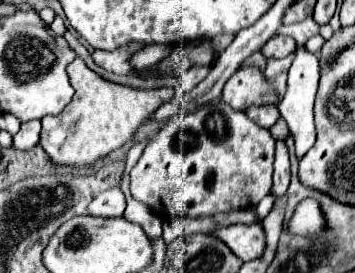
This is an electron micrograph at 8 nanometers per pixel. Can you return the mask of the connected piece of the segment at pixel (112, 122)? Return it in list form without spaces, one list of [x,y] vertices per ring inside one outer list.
[[[74,59],[66,73],[76,89],[72,101],[58,113],[42,119],[40,145],[56,165],[90,165],[110,151],[122,147],[132,133],[166,101],[174,97],[172,87],[164,89],[132,89],[110,83],[90,71],[82,59]]]

